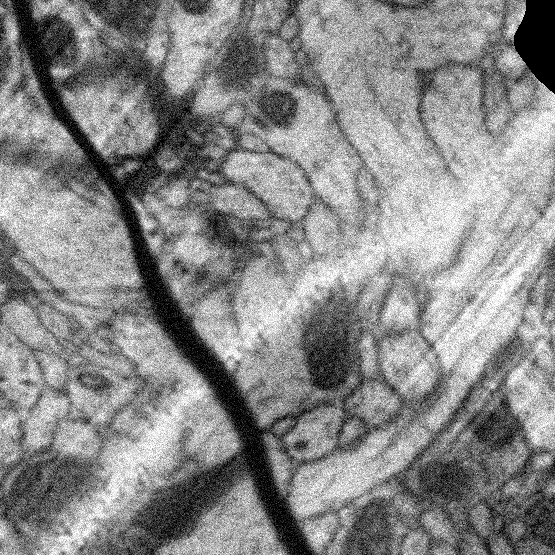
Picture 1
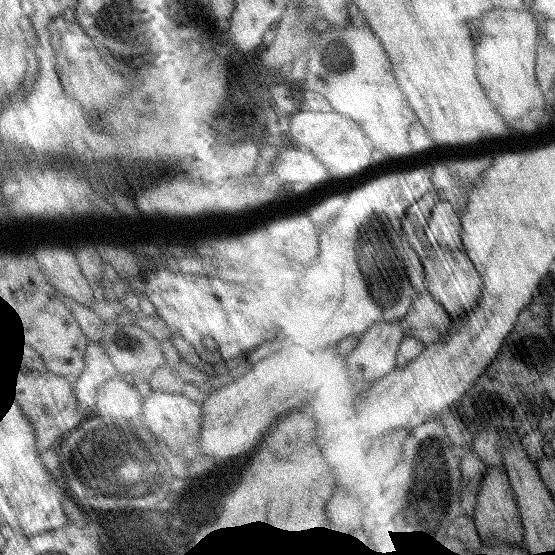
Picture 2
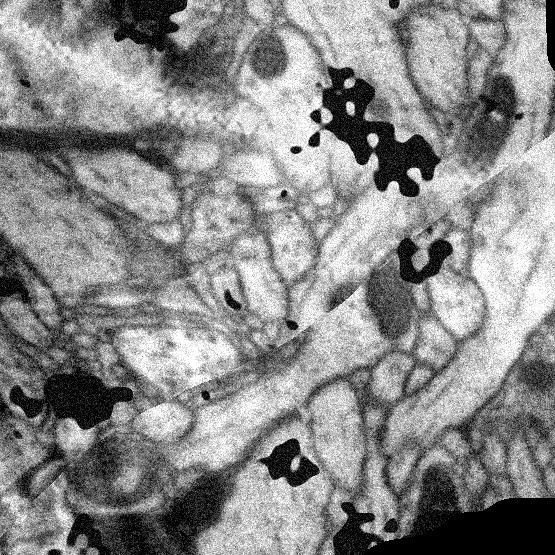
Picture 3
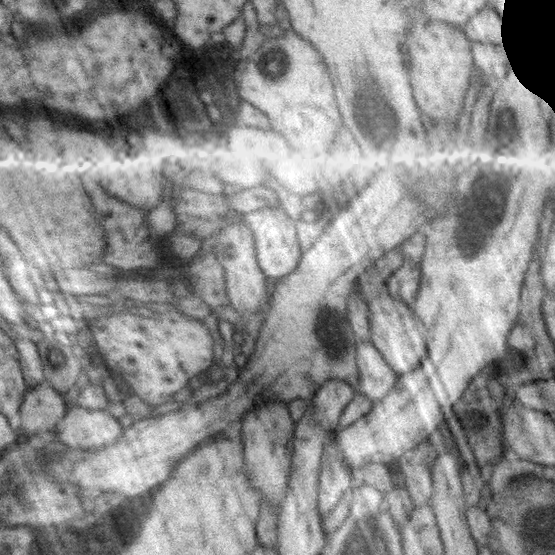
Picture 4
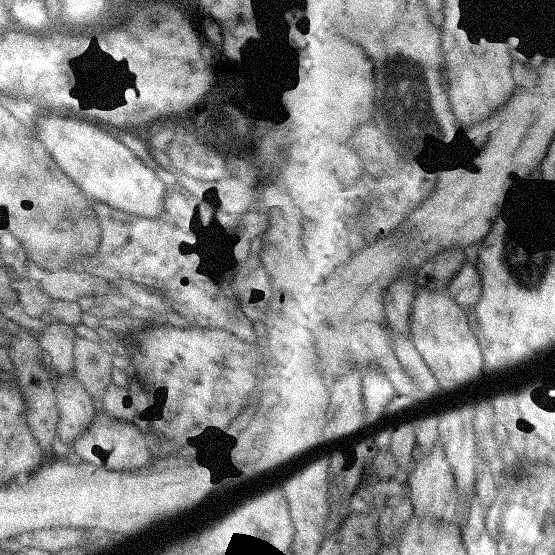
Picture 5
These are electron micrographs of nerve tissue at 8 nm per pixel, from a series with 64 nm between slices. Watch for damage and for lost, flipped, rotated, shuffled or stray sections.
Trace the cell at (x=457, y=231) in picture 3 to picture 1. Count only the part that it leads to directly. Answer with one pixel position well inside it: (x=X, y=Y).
(x=400, y=313)

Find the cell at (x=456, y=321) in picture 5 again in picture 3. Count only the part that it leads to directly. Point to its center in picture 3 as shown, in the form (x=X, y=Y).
(x=456, y=301)

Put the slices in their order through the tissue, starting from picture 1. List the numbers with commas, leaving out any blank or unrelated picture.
1, 2, 3, 4, 5

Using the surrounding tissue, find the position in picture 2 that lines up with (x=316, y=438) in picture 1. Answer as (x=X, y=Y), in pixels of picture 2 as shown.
(x=374, y=359)

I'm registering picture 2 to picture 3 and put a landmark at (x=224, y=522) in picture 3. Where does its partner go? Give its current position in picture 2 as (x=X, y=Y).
(x=225, y=520)

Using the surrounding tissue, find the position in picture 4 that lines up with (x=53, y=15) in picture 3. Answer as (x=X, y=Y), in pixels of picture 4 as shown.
(x=65, y=4)

